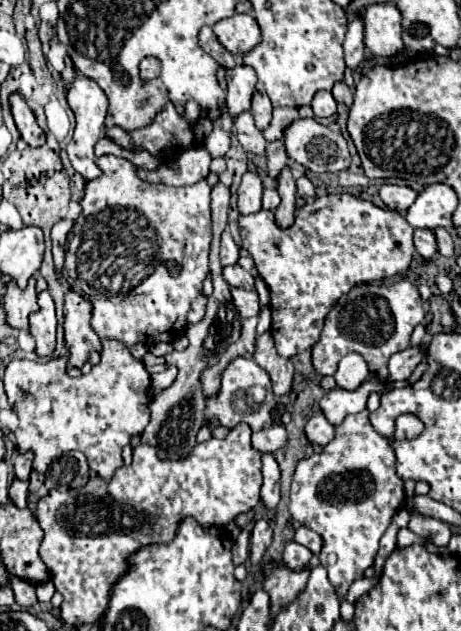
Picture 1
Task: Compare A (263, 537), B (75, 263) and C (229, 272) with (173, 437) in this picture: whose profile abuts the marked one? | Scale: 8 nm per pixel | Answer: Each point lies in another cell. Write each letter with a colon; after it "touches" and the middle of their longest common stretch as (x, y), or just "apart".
A: apart
B: touches (211, 230)
C: touches (224, 277)

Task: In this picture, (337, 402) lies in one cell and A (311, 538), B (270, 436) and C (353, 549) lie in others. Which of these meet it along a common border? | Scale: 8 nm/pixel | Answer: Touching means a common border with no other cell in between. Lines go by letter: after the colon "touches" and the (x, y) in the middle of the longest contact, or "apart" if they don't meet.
A: apart
B: apart
C: touches (347, 415)

